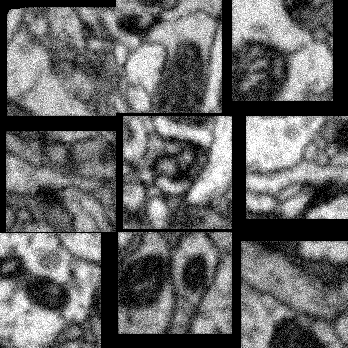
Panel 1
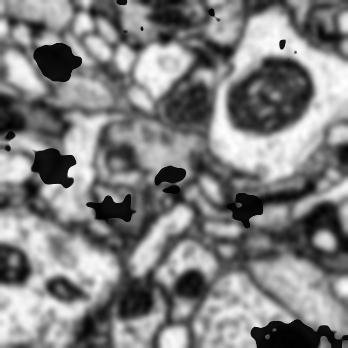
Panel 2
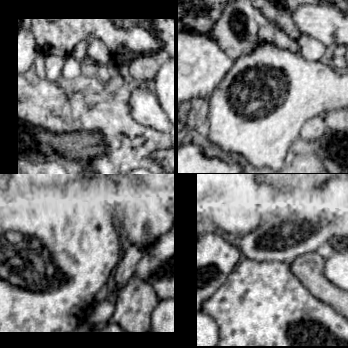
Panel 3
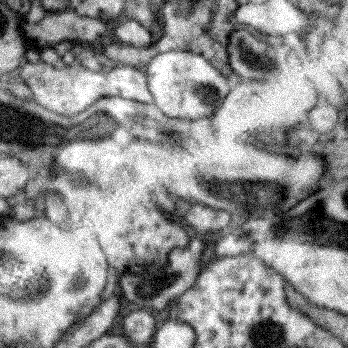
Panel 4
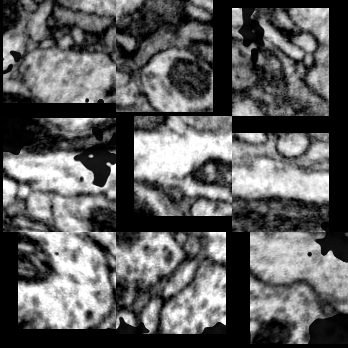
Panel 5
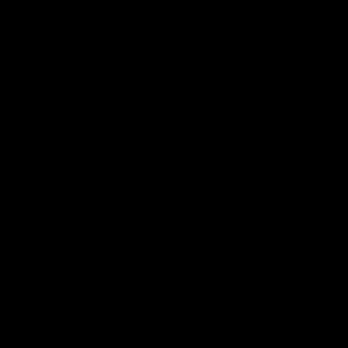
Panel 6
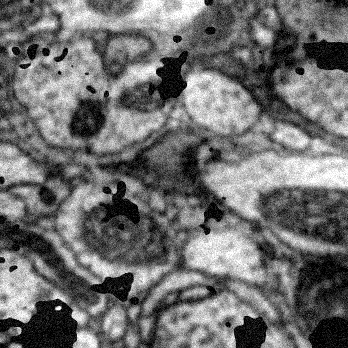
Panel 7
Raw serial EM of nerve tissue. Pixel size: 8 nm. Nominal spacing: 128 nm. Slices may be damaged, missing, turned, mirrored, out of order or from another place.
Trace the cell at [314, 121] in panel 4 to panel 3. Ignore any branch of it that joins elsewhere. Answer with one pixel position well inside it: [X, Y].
[315, 128]

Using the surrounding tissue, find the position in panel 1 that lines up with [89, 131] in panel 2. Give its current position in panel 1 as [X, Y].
[92, 147]

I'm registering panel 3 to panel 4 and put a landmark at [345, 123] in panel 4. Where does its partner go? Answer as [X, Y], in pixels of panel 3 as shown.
[326, 132]

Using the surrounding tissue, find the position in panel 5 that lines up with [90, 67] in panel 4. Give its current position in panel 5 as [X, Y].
[96, 57]

